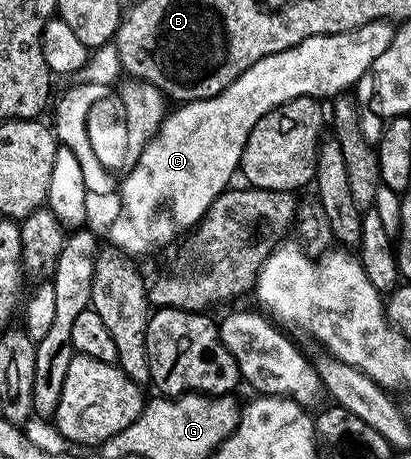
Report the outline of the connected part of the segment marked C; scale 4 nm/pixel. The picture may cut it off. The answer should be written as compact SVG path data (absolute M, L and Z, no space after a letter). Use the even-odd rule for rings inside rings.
M376 20L355 30L312 36L299 42L299 46L291 46L291 50L283 50L279 54L271 54L255 62L255 66L243 70L243 74L239 74L239 78L235 78L235 82L227 86L227 90L206 100L190 100L174 107L177 109L174 112L172 109L166 115L161 129L146 144L137 163L120 177L121 209L109 228L108 243L126 256L138 258L137 256L145 256L148 252L171 243L177 228L189 230L200 224L201 219L205 217L205 211L213 205L215 198L219 198L222 192L234 183L233 175L238 175L247 138L251 130L255 130L255 122L259 122L263 114L300 96L336 98L348 93L360 82L363 74L373 68L375 58L379 58L379 54L383 54L383 50L391 46L394 31L394 25L390 21ZM164 204L169 207L169 216L157 216Z

